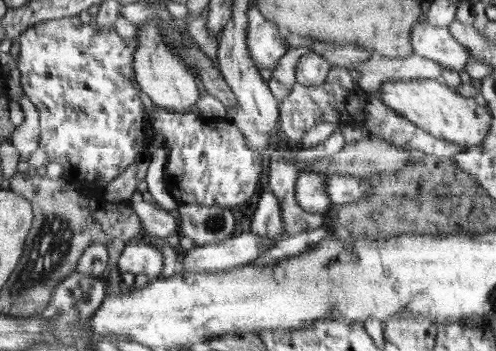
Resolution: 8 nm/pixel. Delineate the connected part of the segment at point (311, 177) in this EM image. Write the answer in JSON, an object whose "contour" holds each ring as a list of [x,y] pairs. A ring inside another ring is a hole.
{"contour":[[[303,171],[296,181],[296,201],[311,214],[325,214],[333,205],[326,191],[326,174]]]}

